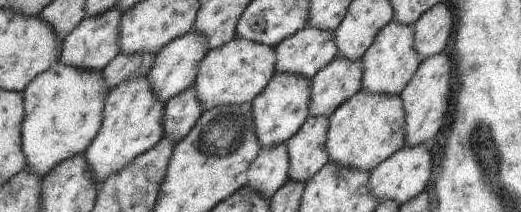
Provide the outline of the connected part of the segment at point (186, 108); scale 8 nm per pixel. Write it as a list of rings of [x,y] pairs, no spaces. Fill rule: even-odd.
[[[193,87],[164,103],[164,131],[177,142],[193,129],[205,110]]]

